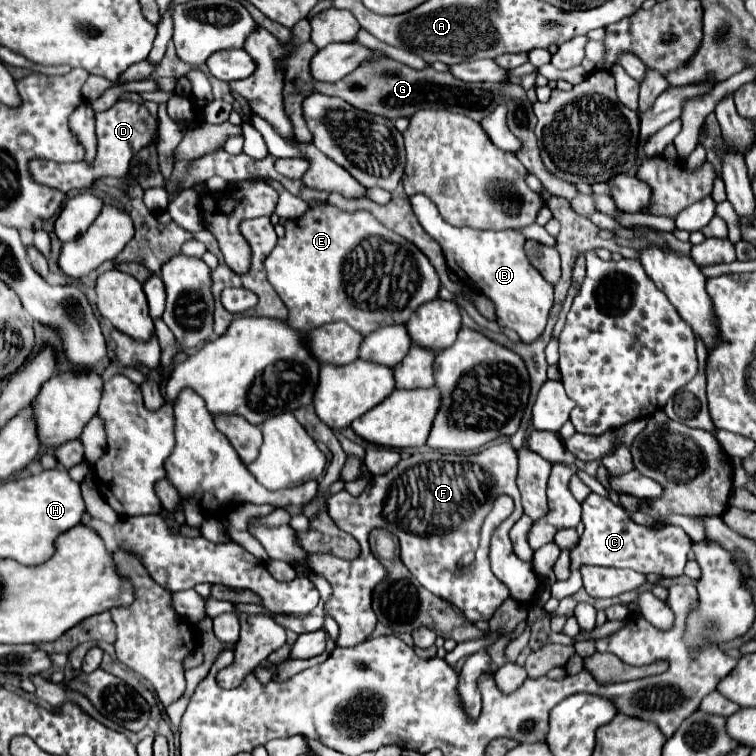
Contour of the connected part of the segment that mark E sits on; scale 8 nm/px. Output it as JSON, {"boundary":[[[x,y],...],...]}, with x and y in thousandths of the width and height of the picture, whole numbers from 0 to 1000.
{"boundary":[[[421,270],[397,288],[378,291],[378,310],[368,315],[365,328],[352,341],[352,360],[360,381],[381,407],[381,426],[389,437],[410,439],[442,423],[458,423],[476,442],[489,442],[508,429],[537,429],[542,415],[561,399],[579,394],[582,368],[569,344],[537,315],[505,299],[489,280],[455,280],[444,272]]]}

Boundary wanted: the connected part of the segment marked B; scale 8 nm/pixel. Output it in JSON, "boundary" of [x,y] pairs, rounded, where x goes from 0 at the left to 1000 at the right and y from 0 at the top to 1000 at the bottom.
{"boundary":[[[561,257],[542,262],[548,283],[558,302],[582,323],[593,354],[622,384],[632,384],[656,402],[656,426],[680,437],[690,452],[706,452],[722,434],[725,413],[733,402],[733,378],[698,347],[693,336],[693,312],[683,304],[627,304],[603,302],[582,288],[579,275]]]}

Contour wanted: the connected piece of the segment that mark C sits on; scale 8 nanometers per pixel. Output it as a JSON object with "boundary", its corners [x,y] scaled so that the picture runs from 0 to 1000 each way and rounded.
{"boundary":[[[780,653],[780,661],[770,667],[770,693],[772,706],[762,728],[754,730],[754,765],[735,769],[729,774],[729,790],[738,795],[761,786],[770,778],[770,749],[810,749],[810,751],[833,751],[849,759],[873,759],[897,765],[902,762],[907,733],[915,722],[910,706],[897,696],[881,696],[878,701],[862,701],[857,696],[839,693],[823,672],[817,672],[810,661],[796,659],[791,653]]]}

